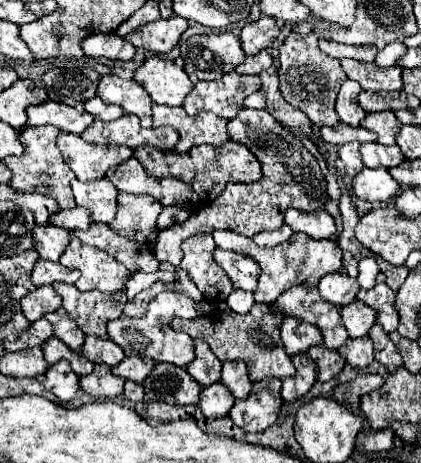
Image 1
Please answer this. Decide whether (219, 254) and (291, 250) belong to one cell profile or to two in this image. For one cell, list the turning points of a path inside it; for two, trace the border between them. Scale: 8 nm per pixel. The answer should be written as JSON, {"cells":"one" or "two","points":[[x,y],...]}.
{"cells":"two","points":[[217,246],[225,250],[242,253],[242,255],[247,255],[258,262],[260,272],[257,287],[253,292]]}

